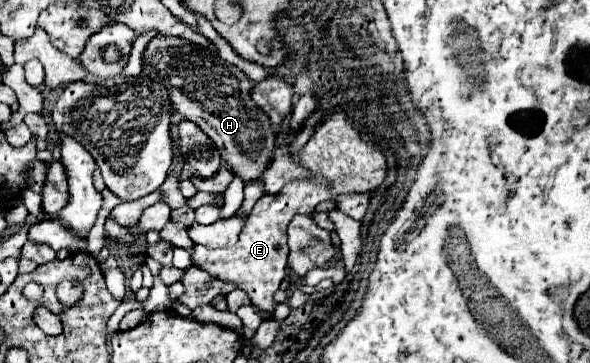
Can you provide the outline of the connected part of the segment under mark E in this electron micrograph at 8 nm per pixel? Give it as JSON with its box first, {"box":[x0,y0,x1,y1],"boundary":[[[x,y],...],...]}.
{"box":[190,114,386,312],"boundary":[[[334,114],[332,118],[324,120],[310,142],[304,146],[300,154],[302,166],[314,172],[316,180],[294,180],[286,184],[278,194],[264,194],[254,204],[252,214],[248,216],[240,240],[230,248],[208,250],[202,244],[194,244],[190,248],[192,264],[206,270],[210,276],[224,282],[234,282],[240,290],[244,290],[252,304],[260,306],[266,312],[274,308],[274,292],[280,288],[280,282],[286,278],[286,258],[288,258],[288,244],[286,244],[286,226],[296,214],[310,214],[314,212],[316,204],[330,200],[334,194],[348,194],[348,192],[370,192],[380,186],[386,178],[386,158],[384,154],[372,144],[364,142],[358,136],[358,130],[348,122],[344,114]]]}

